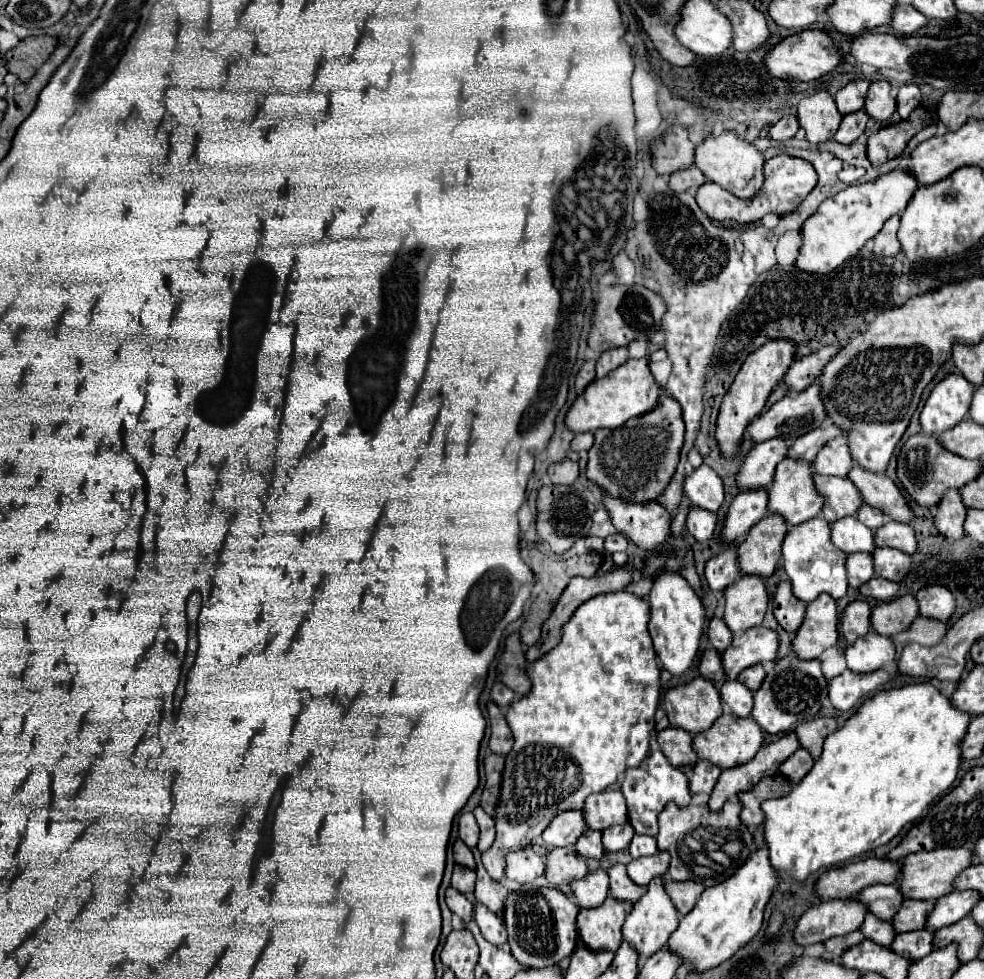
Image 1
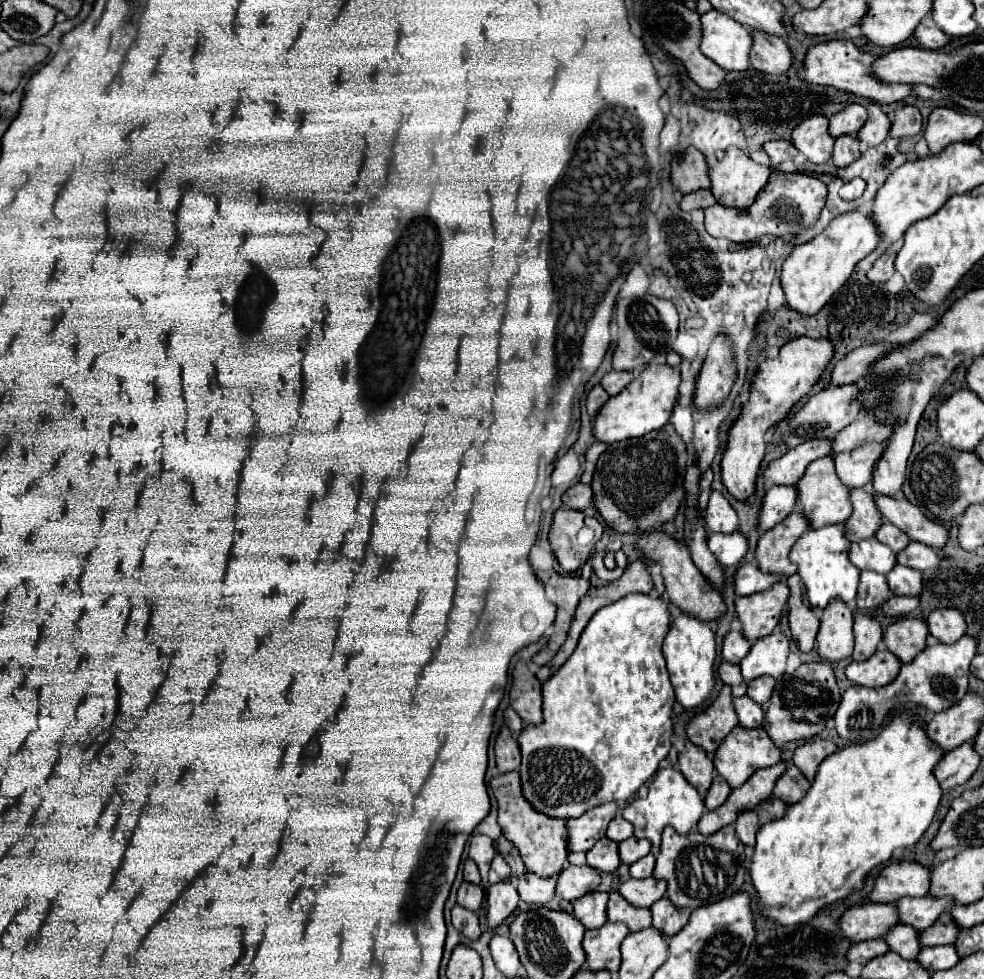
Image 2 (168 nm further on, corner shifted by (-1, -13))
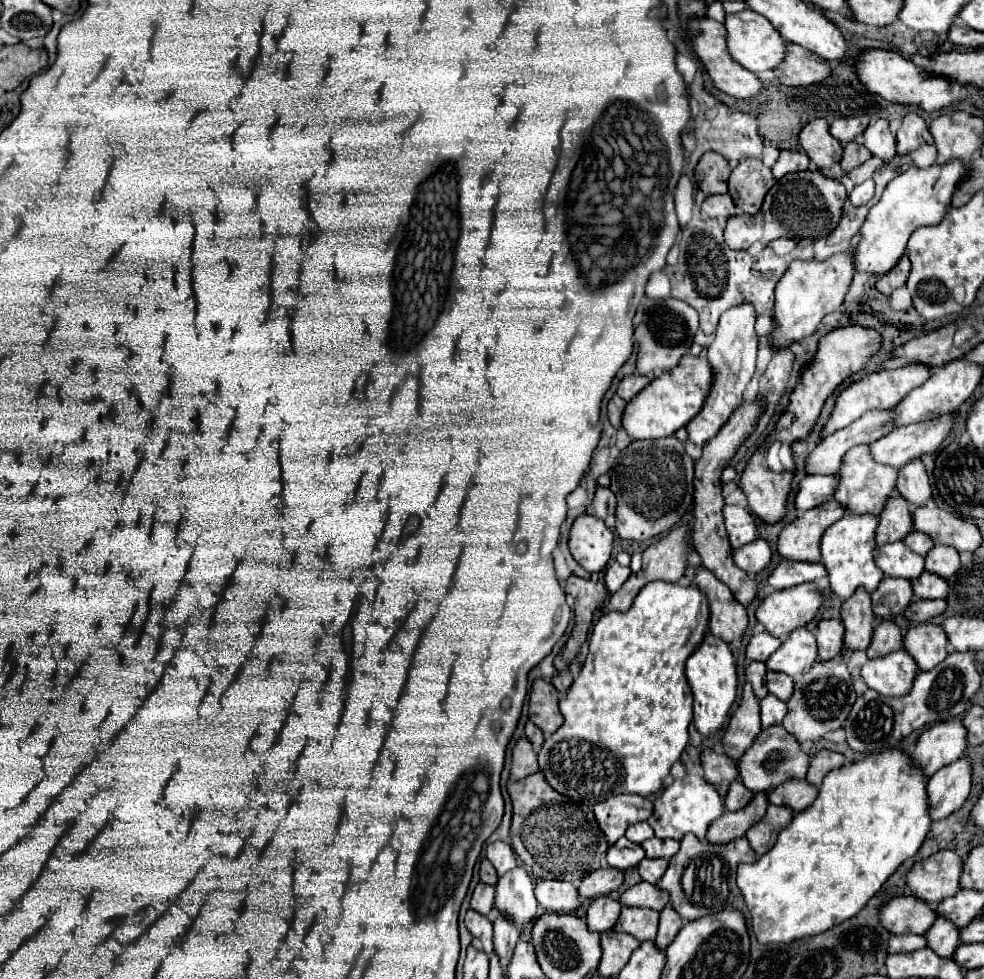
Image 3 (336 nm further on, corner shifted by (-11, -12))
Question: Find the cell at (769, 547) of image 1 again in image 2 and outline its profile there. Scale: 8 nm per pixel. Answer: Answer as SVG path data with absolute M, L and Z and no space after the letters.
M794 510L784 522L764 532L756 548L756 560L762 572L776 572L786 576L796 574L798 566L790 562L790 548L808 530L810 522L806 522L806 516L800 510Z

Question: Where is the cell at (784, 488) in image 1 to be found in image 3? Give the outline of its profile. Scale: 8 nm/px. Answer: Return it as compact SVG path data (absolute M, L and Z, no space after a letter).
M858 445L854 449L850 449L844 459L842 465L838 469L838 487L834 489L834 501L838 501L848 513L872 513L878 515L880 509L884 507L884 501L892 495L894 487L896 487L896 475L898 469L886 467L886 465L876 465L872 461L872 457L868 457L868 447L866 445Z

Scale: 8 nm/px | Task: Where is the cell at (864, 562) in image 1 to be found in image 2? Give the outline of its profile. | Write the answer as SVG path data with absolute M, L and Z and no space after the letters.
M862 572L858 596L856 596L860 610L874 610L874 608L882 606L882 602L886 602L886 598L890 598L890 596L892 596L890 588L886 586L886 578L882 574Z

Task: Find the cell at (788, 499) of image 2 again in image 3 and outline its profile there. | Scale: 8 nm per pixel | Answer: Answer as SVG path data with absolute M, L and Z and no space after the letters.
M810 475L802 479L798 485L798 493L796 493L796 509L808 511L828 501L832 497L834 487L836 487L836 477L812 477Z

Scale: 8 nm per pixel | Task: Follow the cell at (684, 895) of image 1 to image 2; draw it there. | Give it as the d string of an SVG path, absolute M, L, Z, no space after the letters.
M668 898L658 900L650 910L652 910L652 918L654 918L654 928L662 930L662 936L666 936L666 938L670 938L678 930L682 930L682 926L686 926L686 922L690 918L690 910L674 908L668 902Z

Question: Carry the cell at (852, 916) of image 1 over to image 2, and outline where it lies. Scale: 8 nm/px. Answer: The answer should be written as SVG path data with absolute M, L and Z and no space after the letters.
M866 902L848 908L840 918L840 928L848 940L862 942L870 938L884 938L898 922L898 908L894 904Z

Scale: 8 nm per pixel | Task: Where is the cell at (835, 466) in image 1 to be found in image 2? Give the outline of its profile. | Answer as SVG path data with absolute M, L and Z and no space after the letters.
M872 442L858 450L848 450L836 456L836 472L850 488L864 488L872 482L872 472L886 448L886 442Z

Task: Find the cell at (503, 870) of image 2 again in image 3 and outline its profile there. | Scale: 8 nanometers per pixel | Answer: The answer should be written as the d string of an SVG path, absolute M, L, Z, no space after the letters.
M514 867L498 879L494 905L500 913L510 915L520 931L526 921L536 919L538 901L534 897L534 883L524 867Z

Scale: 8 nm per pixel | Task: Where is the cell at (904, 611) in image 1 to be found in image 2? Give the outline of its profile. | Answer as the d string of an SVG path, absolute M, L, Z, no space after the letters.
M902 618L884 630L886 648L904 664L912 662L926 648L928 626L918 618Z

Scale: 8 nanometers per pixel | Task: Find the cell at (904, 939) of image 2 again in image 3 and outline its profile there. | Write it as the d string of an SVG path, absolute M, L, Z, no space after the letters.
M938 917L934 921L934 925L924 933L928 947L940 955L940 957L952 957L956 945L960 943L960 935L958 935L958 927L948 925L948 921L944 921L944 917Z

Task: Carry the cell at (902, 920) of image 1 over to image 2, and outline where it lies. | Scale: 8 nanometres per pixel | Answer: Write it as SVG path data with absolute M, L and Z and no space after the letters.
M942 914L942 918L938 918L934 926L930 926L922 932L922 946L954 944L954 938L958 936L958 932L960 932L960 928L956 926L954 918L950 914Z

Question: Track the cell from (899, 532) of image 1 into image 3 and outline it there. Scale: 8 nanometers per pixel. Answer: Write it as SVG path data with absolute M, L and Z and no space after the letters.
M934 545L926 555L926 571L936 573L940 577L950 577L960 569L960 557L954 547Z

